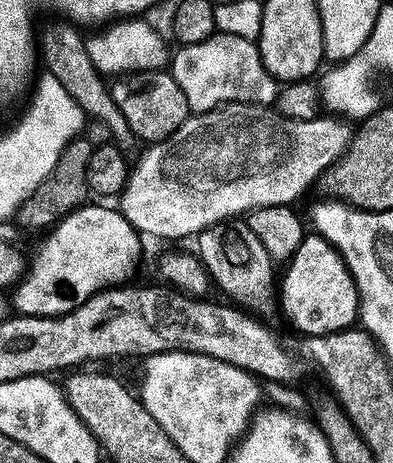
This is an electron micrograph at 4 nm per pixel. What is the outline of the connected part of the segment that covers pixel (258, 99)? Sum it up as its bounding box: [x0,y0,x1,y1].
[170,34,281,114]

